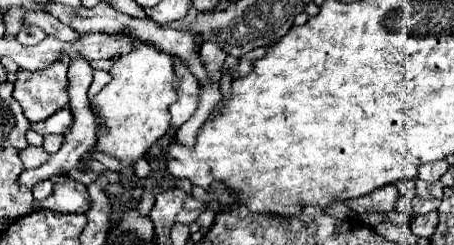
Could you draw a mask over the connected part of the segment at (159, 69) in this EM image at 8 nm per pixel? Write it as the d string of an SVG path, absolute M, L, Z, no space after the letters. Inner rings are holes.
M139 41L133 43L131 53L119 55L119 59L111 59L111 63L111 83L107 83L93 99L93 105L97 107L105 127L109 129L109 133L99 137L99 147L95 149L117 157L123 165L123 183L129 183L129 177L133 173L131 163L145 157L149 147L169 131L169 105L177 99L177 75L171 55Z

